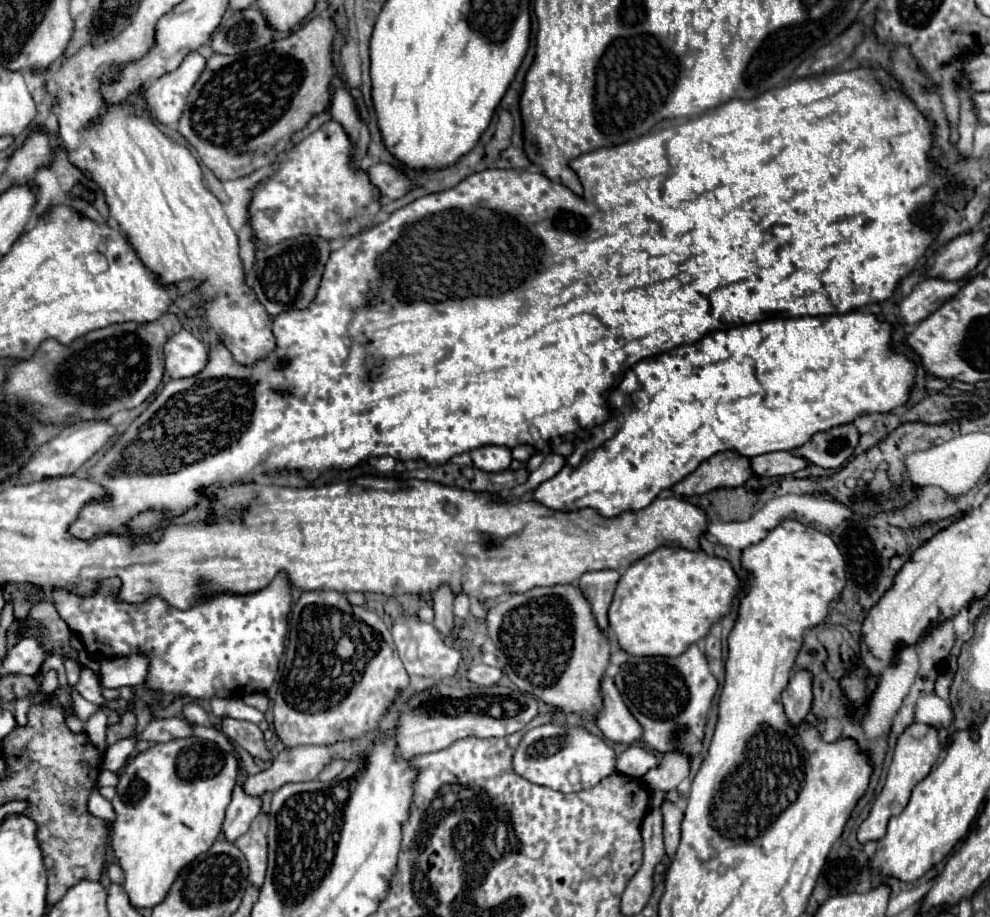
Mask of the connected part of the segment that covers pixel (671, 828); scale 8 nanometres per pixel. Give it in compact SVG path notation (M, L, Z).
M664 801L660 805L664 815L664 843L666 843L666 855L674 857L678 843L680 843L680 825L684 819L684 813L670 801Z

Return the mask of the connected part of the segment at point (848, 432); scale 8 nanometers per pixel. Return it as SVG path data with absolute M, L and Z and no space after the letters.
M846 423L846 425L832 427L828 431L816 433L808 443L804 443L802 447L796 447L794 455L824 469L838 469L854 453L858 439L860 439L860 433L856 431L856 427L852 423Z

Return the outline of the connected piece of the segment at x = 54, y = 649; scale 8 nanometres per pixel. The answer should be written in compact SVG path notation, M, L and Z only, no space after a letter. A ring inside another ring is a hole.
M40 601L30 607L20 635L36 637L40 647L44 649L46 657L60 653L62 657L78 661L78 651L70 645L70 629L60 619L54 603L50 603L50 601ZM28 621L36 621L38 627L28 627Z

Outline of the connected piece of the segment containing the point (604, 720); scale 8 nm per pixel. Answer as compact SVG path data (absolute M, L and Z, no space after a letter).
M610 675L602 677L600 693L602 693L602 709L594 717L594 723L600 727L600 731L614 743L630 745L636 739L640 739L642 737L640 723L632 719L632 713L620 699L620 693L616 691L614 679Z

